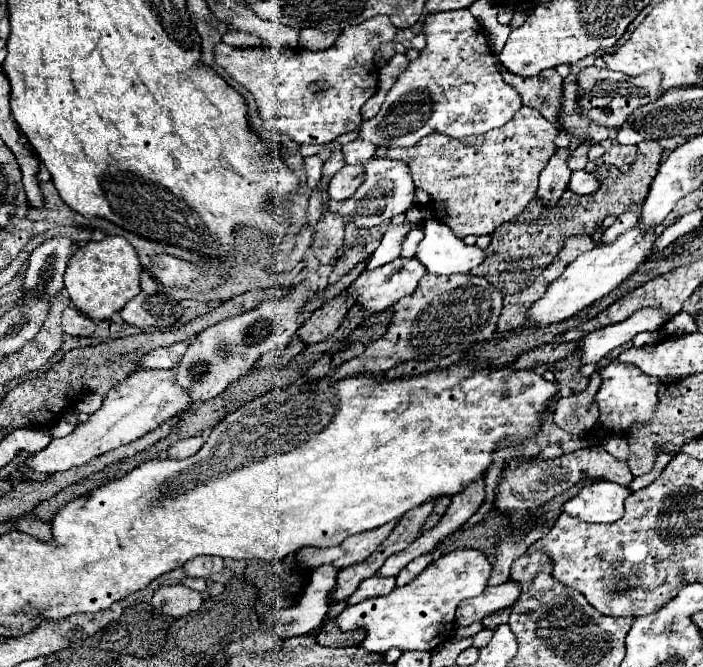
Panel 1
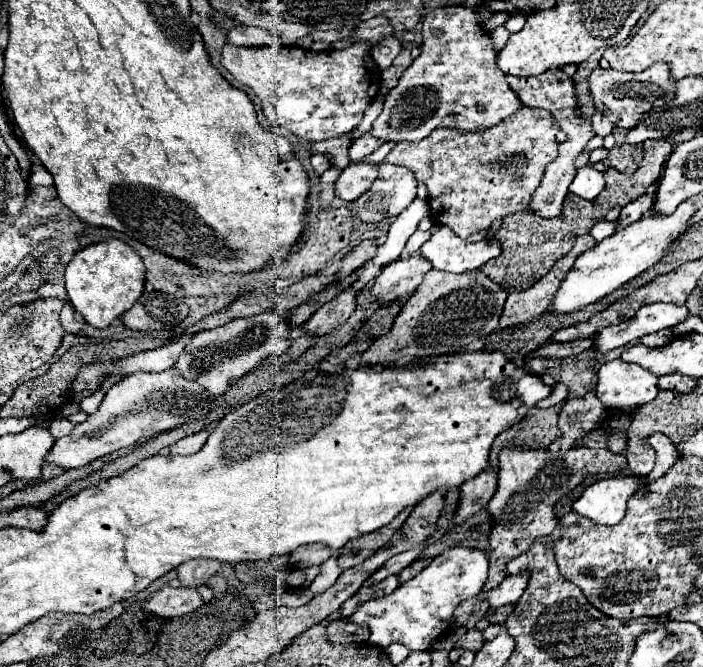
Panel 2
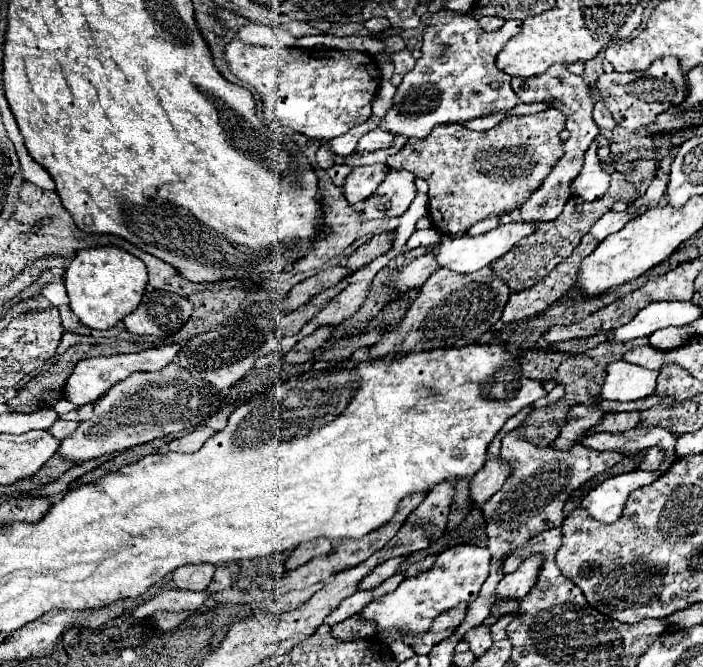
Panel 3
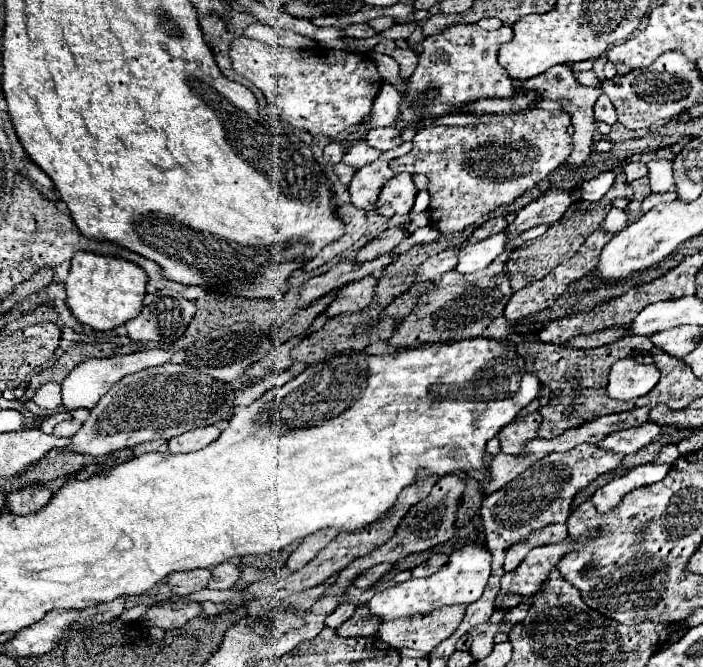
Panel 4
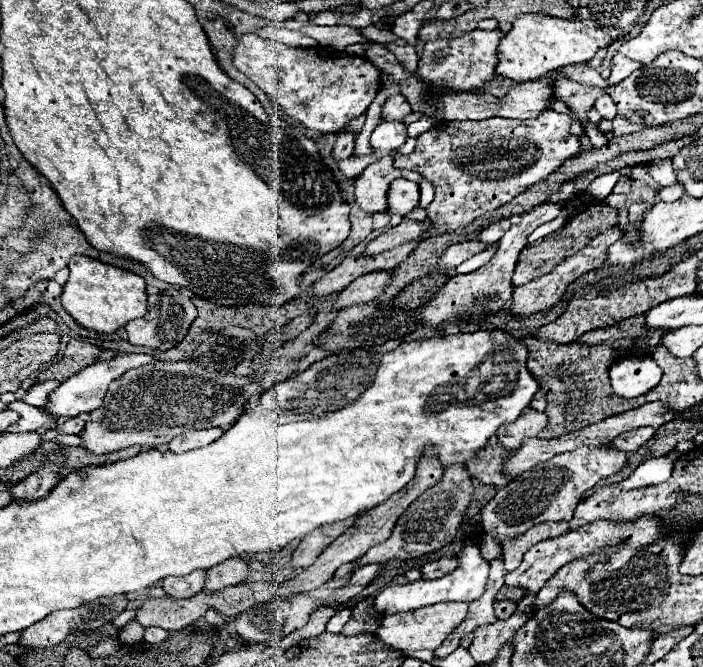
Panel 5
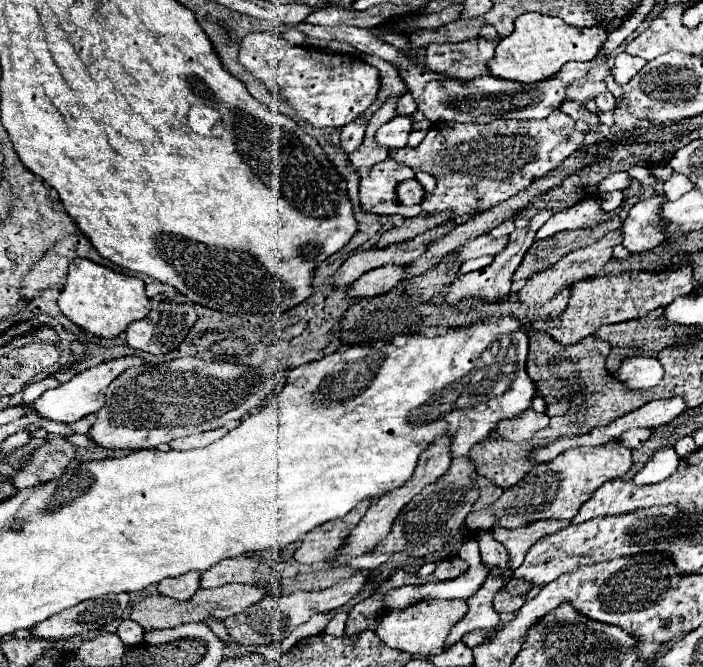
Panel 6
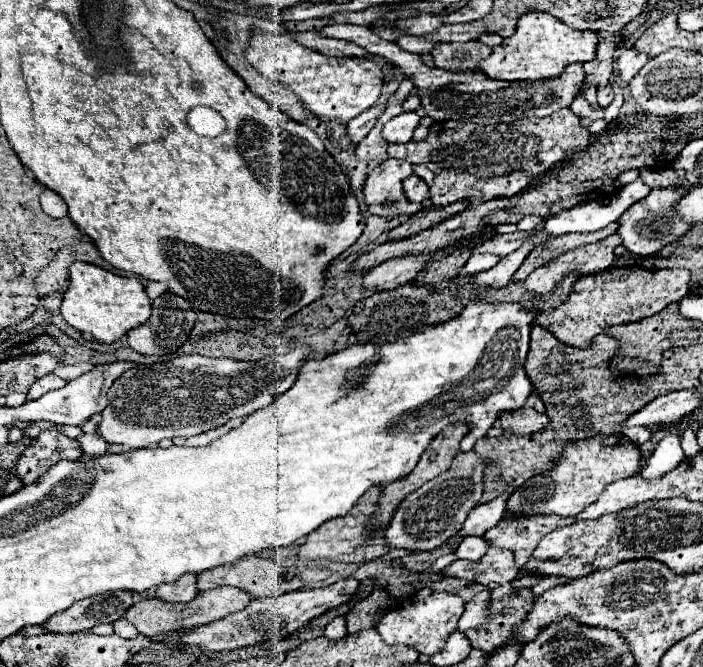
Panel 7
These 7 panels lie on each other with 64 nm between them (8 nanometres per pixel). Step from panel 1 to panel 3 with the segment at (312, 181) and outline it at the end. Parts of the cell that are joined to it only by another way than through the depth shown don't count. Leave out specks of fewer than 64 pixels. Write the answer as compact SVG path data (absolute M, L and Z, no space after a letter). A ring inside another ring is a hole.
M320 148L316 152L316 164L318 164L320 170L328 170L334 164L334 154L330 150L326 150L326 148Z

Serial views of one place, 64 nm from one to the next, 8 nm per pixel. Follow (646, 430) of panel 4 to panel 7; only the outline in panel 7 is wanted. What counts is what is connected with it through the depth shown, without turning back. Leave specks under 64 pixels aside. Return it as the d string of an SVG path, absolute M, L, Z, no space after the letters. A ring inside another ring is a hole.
M635 426L624 429L622 435L627 437L637 446L640 446L650 439L651 432L643 426Z

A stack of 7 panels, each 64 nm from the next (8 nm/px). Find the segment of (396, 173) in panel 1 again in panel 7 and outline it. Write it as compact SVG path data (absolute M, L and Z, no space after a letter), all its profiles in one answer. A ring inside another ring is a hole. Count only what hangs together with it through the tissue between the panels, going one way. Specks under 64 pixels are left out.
M412 174L408 180L404 180L404 196L408 196L412 202L422 204L428 200L428 186L416 174Z

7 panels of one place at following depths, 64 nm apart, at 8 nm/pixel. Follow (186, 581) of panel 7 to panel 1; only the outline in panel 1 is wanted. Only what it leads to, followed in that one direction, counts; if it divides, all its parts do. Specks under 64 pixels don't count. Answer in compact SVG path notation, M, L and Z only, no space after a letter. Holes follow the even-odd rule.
M194 558L184 566L188 576L202 576L202 578L210 578L222 568L224 568L224 560L220 558Z

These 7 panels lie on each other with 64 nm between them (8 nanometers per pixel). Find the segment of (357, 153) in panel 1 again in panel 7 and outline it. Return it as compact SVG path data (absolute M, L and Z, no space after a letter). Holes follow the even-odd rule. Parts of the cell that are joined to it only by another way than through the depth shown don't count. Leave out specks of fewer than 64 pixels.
M402 112L396 118L386 122L386 126L382 128L382 138L388 144L406 144L410 142L418 122L420 122L420 116L416 112Z

